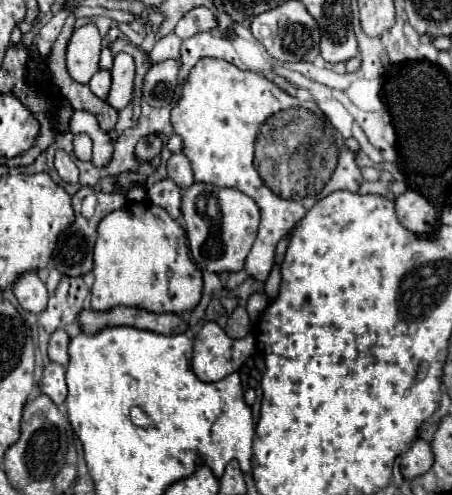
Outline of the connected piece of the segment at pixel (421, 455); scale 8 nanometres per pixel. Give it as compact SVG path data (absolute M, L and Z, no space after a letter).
M418 439L404 455L402 455L402 475L404 479L414 479L424 475L434 463L432 449L424 439Z

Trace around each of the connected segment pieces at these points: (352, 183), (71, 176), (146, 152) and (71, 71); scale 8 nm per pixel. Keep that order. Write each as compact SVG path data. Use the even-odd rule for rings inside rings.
M352 153L352 157L340 159L334 175L328 181L328 187L324 187L320 197L326 197L326 195L330 195L334 191L340 191L340 189L356 193L360 185L362 185L362 173L360 173L360 169L358 169L358 165L354 161L354 153Z
M56 151L56 155L54 155L54 167L56 167L58 175L60 175L66 183L78 183L78 167L74 165L74 161L70 159L68 153Z
M148 135L148 137L142 137L136 145L136 159L138 161L152 161L160 149L162 149L162 141L156 137L156 135Z
M88 23L80 29L74 29L66 51L66 71L72 79L80 83L88 83L92 75L100 69L100 33Z

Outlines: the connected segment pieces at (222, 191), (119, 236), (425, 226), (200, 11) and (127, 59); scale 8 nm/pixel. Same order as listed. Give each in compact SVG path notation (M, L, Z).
M194 183L182 191L182 217L186 223L190 253L200 269L212 273L244 269L244 261L252 249L260 223L260 211L254 199L238 189Z
M128 201L122 209L118 211L112 211L108 213L100 225L98 225L98 239L96 239L96 247L94 247L94 285L92 285L92 309L94 311L110 311L112 307L118 307L118 305L126 305L126 307L136 307L136 309L146 309L146 311L152 311L152 313L188 313L192 311L198 303L200 303L200 297L202 297L202 287L204 287L204 281L202 281L202 271L188 259L188 247L186 247L186 233L184 229L162 209L162 207L156 207L148 201L144 203L132 203Z
M406 191L396 197L398 221L416 235L426 235L436 225L436 209L416 191Z
M194 7L188 13L184 13L184 17L178 21L176 25L176 35L180 39L188 39L196 33L212 33L218 27L218 19L216 19L216 11L208 9L208 7Z
M118 53L112 67L112 91L108 103L114 109L124 109L132 99L134 83L134 59L128 53Z

